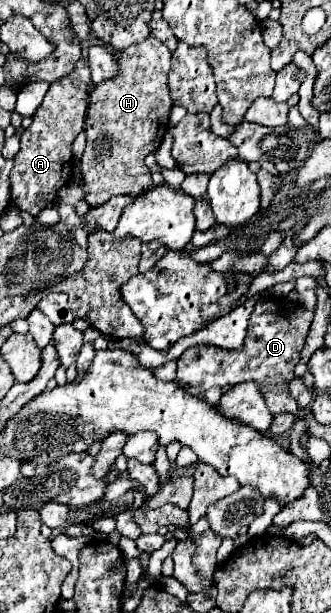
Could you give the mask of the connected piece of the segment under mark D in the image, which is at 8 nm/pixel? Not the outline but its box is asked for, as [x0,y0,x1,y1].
[177,295,313,413]

